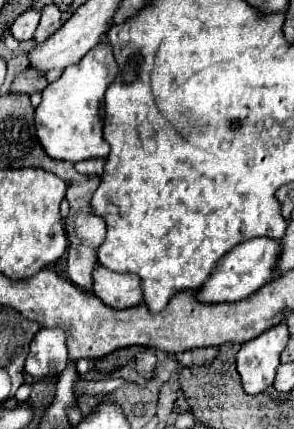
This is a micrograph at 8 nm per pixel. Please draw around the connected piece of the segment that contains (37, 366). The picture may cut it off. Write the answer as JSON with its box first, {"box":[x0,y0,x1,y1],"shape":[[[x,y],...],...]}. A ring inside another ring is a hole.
{"box":[16,329,68,402],"shape":[[[40,329],[30,343],[30,351],[24,365],[24,371],[32,378],[17,390],[16,399],[20,402],[27,400],[33,383],[48,375],[60,375],[66,369],[66,363],[68,351],[64,343],[64,331]]]}

